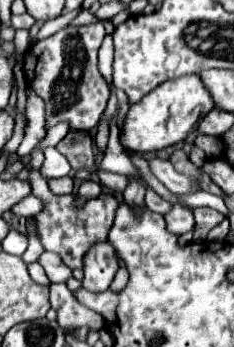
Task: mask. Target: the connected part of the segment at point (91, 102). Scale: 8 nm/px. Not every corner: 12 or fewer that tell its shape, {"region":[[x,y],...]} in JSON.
{"region":[[101,22],[65,26],[23,56],[45,128],[97,126],[109,88]]}

